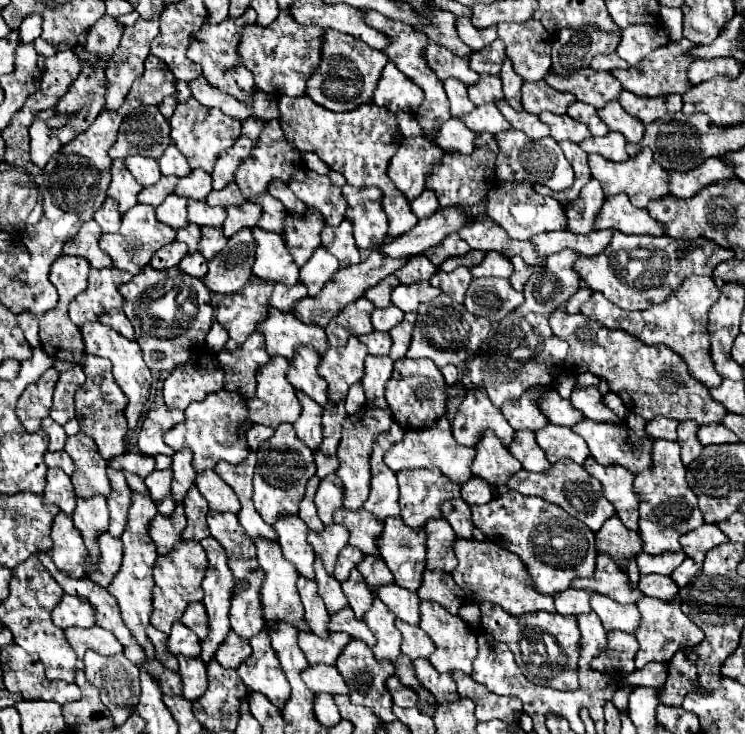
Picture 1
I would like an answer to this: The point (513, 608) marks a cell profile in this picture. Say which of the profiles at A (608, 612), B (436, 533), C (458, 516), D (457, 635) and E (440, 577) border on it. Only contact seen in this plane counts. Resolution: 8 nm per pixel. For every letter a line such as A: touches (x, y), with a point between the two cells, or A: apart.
A: apart
B: touches (455, 554)
C: touches (463, 537)
D: apart
E: touches (458, 586)

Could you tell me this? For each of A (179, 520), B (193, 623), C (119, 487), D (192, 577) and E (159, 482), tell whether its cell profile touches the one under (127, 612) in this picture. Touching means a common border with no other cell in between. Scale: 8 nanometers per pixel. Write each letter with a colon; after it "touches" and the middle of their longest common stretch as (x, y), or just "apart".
A: touches (150, 536)
B: apart
C: touches (127, 514)
D: touches (152, 590)
E: touches (153, 502)

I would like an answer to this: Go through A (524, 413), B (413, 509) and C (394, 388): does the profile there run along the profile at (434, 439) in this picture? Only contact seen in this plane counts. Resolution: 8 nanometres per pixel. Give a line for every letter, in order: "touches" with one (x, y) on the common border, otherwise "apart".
A: apart
B: touches (432, 467)
C: touches (425, 426)

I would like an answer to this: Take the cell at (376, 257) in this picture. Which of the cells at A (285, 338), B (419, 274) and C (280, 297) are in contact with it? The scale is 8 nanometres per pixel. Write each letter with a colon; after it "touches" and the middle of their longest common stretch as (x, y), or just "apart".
A: touches (306, 322)
B: touches (401, 266)
C: touches (296, 302)

